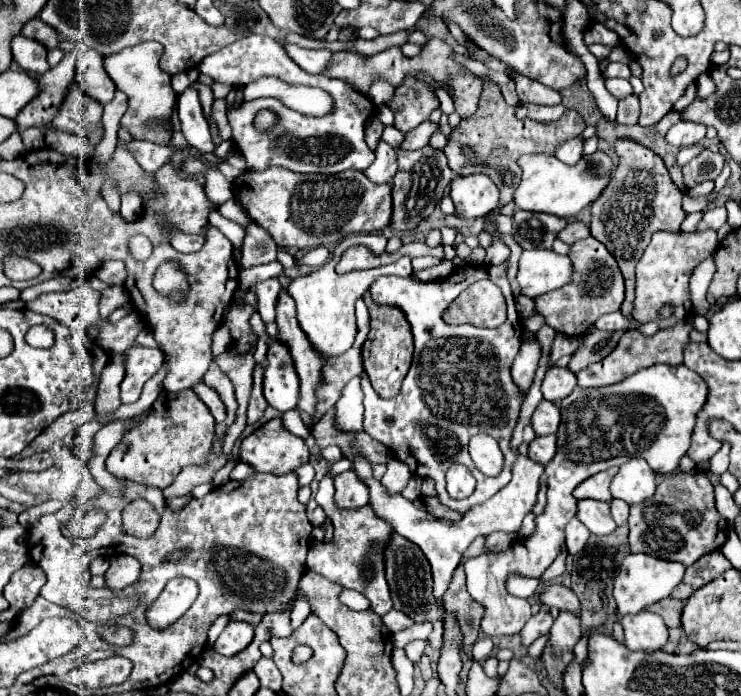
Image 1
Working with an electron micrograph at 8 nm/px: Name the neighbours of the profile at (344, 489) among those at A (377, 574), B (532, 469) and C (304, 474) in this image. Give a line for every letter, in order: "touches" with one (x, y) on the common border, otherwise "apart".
A: touches (337, 505)
B: touches (363, 482)
C: apart

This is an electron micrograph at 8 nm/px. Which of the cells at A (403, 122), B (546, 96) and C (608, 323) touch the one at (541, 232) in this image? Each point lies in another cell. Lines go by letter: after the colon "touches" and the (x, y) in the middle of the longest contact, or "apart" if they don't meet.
A: apart
B: apart
C: apart

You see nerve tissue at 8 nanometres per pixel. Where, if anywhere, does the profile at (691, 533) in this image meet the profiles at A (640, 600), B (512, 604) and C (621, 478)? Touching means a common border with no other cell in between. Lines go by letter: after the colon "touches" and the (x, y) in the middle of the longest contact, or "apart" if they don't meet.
A: touches (659, 558)
B: touches (668, 473)
C: touches (649, 497)

